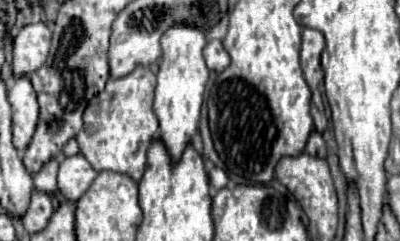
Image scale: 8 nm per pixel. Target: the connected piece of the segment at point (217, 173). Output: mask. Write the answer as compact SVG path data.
M214 168L214 170L210 170L208 172L208 178L210 178L210 184L214 186L214 188L224 188L226 186L226 182L228 182L228 176L224 174L224 170L220 170L220 168Z

